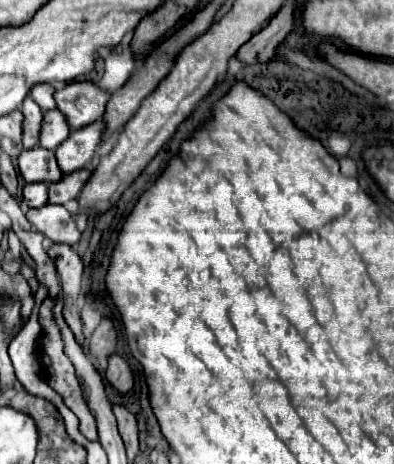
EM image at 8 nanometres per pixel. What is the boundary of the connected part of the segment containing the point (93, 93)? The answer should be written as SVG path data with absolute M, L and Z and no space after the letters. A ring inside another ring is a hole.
M82 80L66 84L62 90L54 94L54 98L58 110L64 112L70 128L82 128L104 116L110 92L102 90L98 84L90 80Z

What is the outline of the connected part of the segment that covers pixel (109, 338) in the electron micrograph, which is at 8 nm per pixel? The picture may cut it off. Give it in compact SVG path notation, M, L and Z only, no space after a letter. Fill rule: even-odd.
M104 316L102 322L98 324L98 328L94 330L92 340L90 340L92 356L94 358L102 358L102 356L108 358L116 348L116 338L118 338L118 334L116 334L116 328L114 328L112 320L108 316Z

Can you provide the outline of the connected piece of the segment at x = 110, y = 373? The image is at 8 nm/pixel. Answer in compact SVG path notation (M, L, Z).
M112 354L108 358L108 368L106 368L106 378L108 382L118 388L122 394L128 392L132 388L132 370L128 366L128 362L124 358L120 358L118 354Z

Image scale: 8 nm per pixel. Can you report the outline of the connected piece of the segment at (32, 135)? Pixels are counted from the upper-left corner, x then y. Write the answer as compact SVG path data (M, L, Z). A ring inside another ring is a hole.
M28 96L24 100L22 106L22 114L24 114L24 136L22 136L22 144L26 150L36 148L38 146L38 138L40 138L40 128L42 128L42 108Z

